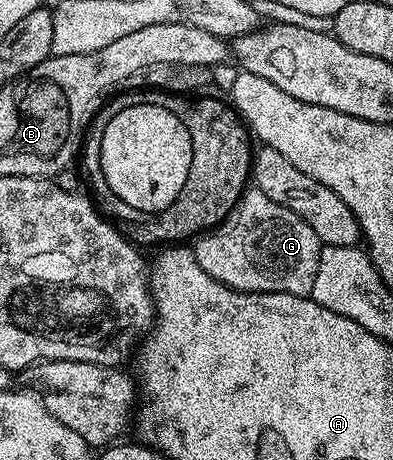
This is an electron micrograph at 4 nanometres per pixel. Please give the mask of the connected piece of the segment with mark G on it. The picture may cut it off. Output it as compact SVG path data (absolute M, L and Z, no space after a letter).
M252 186L243 191L228 217L207 236L199 237L192 249L197 263L204 272L234 290L284 292L288 295L307 297L312 290L312 284L315 283L322 247L316 232L304 223L304 220L300 220L300 216L296 216L291 209L284 208L283 205L269 199L264 192L260 192L258 187Z

